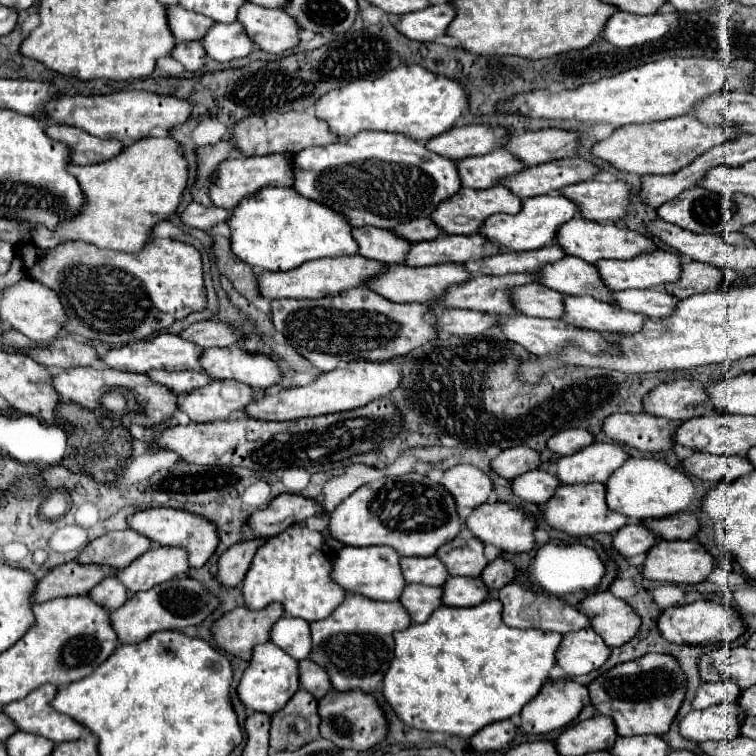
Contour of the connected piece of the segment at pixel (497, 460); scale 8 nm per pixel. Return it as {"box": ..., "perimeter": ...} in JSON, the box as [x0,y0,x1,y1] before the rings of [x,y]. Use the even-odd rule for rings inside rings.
{"box":[490,447,538,479],"perimeter":[[[510,447],[510,449],[504,449],[500,451],[492,461],[490,461],[490,467],[494,473],[498,473],[500,477],[504,479],[514,479],[518,477],[520,473],[526,473],[526,471],[532,471],[538,467],[538,453],[528,449],[528,447]]]}

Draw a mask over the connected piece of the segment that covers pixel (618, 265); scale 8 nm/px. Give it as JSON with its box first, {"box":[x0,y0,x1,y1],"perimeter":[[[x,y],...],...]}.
{"box":[596,251,684,291],"perimeter":[[[656,251],[644,257],[636,257],[632,261],[604,259],[598,261],[596,267],[600,271],[602,281],[612,291],[624,289],[652,289],[668,283],[676,283],[682,275],[684,257],[680,253]]]}

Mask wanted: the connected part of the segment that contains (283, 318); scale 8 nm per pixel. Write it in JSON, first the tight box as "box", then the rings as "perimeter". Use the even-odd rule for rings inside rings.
{"box":[272,287,438,371],"perimeter":[[[368,287],[324,299],[276,299],[272,301],[272,321],[276,331],[320,371],[336,369],[340,361],[386,361],[438,337],[436,315],[428,305],[392,303]]]}

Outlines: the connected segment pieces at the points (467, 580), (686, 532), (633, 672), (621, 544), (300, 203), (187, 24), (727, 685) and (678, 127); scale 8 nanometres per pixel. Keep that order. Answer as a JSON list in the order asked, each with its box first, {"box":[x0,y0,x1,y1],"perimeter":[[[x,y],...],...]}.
[{"box":[442,577,488,607],"perimeter":[[[448,577],[442,587],[442,605],[448,607],[472,607],[486,599],[488,589],[476,577]]]},{"box":[640,513,698,539],"perimeter":[[[676,513],[672,517],[640,521],[658,539],[692,539],[698,531],[698,519],[692,513]]]},{"box":[588,653,686,737],"perimeter":[[[650,653],[638,661],[620,663],[604,675],[598,675],[588,685],[588,693],[596,713],[610,717],[620,737],[662,735],[670,729],[670,723],[684,701],[686,677],[674,657]]]},{"box":[612,525,656,557],"perimeter":[[[624,525],[612,539],[614,551],[618,551],[622,557],[634,557],[640,553],[646,553],[654,545],[656,537],[648,533],[644,527],[636,525]]]},{"box":[228,187,358,271],"perimeter":[[[264,187],[256,197],[244,199],[232,211],[228,225],[232,229],[232,251],[254,269],[292,271],[312,259],[358,253],[358,243],[352,237],[354,225],[342,213],[286,187]]]},{"box":[166,5,214,41],"perimeter":[[[180,5],[168,7],[166,17],[168,17],[168,27],[176,41],[200,39],[200,37],[204,37],[208,25],[214,23],[214,21],[208,21],[208,17],[204,17],[200,13],[190,13],[186,9],[180,9]]]},{"box":[692,681,740,709],"perimeter":[[[720,681],[720,683],[704,683],[700,685],[700,689],[694,693],[694,699],[692,699],[692,709],[706,709],[710,705],[716,705],[716,703],[722,703],[728,699],[730,695],[730,701],[736,701],[738,695],[740,695],[740,687],[734,685],[732,681]]]},{"box":[592,115,736,175],"perimeter":[[[692,115],[670,117],[668,121],[656,121],[652,125],[626,125],[612,133],[612,137],[594,145],[592,153],[620,171],[638,175],[668,175],[690,165],[700,153],[728,141],[736,135],[730,125],[704,125]]]}]

